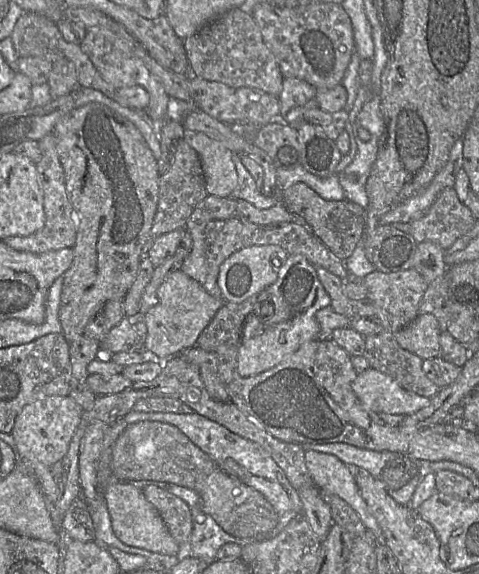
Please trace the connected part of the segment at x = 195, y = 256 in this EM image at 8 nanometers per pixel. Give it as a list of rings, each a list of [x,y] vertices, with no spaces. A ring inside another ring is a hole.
[[[207,195],[193,211],[186,230],[192,237],[192,250],[184,259],[182,272],[196,280],[211,296],[223,299],[218,286],[220,265],[236,251],[253,245],[279,245],[288,255],[303,255],[314,266],[321,266],[343,281],[350,274],[342,261],[335,259],[328,248],[317,238],[304,222],[276,222],[258,225],[248,221],[237,211],[237,200],[233,197]]]

